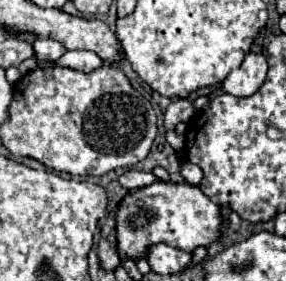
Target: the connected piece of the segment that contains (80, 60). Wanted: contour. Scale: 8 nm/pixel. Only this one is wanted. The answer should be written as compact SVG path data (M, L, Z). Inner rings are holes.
M67 51L57 63L59 63L59 67L77 69L83 73L93 73L95 69L99 69L103 65L101 57L93 51Z

